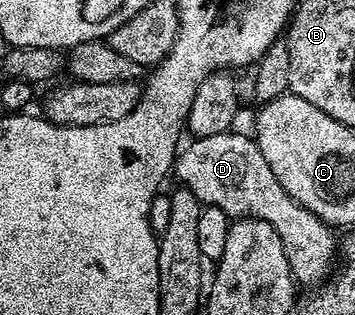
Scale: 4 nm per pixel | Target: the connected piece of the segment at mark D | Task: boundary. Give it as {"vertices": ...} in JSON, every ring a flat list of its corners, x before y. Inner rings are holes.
{"vertices":[[228,130,217,136,193,138,188,148,177,154,174,164,174,179,185,187,205,207,217,207,226,213,229,220,242,218,261,219,274,225,274,233,282,237,284,252,297,284,312,283,338,255,338,235,317,215,310,213,278,185,274,169,266,165,255,138,238,136]]}

